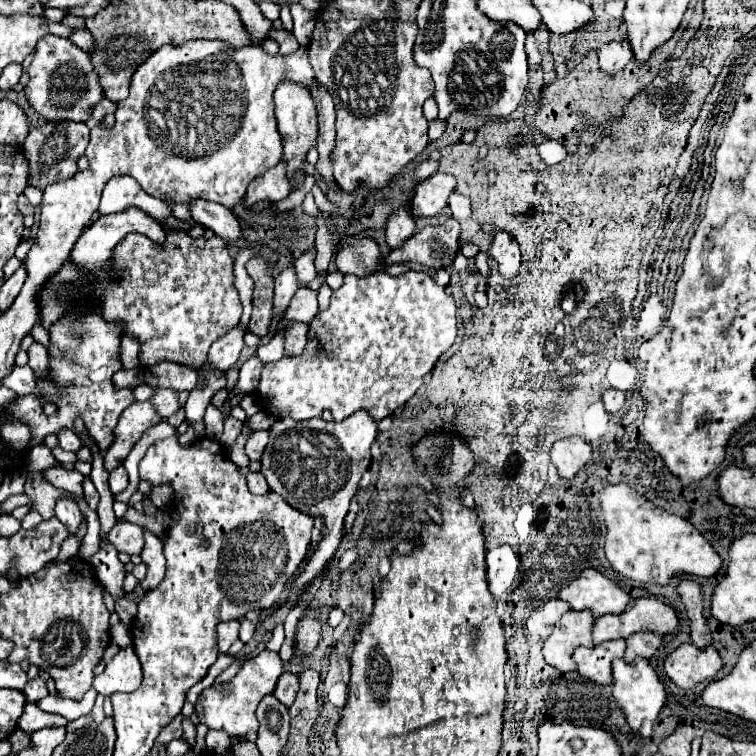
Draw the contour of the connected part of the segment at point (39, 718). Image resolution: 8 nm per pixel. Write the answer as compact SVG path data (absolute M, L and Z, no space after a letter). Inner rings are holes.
M26 703L24 712L18 720L18 727L28 734L32 734L45 727L53 725L66 726L69 721L57 714L40 710L35 703Z

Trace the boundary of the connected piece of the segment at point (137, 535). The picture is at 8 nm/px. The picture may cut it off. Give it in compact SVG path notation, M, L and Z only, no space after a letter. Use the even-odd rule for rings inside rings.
M118 522L110 534L108 534L108 540L116 546L118 552L124 552L124 554L140 554L142 548L144 548L144 532L140 526L136 524L128 524L128 522Z

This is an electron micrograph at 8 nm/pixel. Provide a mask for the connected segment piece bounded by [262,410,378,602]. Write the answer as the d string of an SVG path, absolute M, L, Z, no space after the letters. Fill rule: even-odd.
M358 410L348 420L342 422L324 422L322 418L310 418L296 422L292 418L276 420L270 428L270 442L262 456L262 474L268 480L272 492L280 494L288 504L298 508L304 514L324 518L324 526L332 540L336 542L320 542L312 556L308 558L304 570L294 580L290 588L290 596L286 602L294 600L300 592L304 592L316 576L322 574L326 562L338 550L342 540L344 518L348 514L350 500L358 490L358 482L364 470L372 462L370 446L378 436L378 422L368 416L368 412Z

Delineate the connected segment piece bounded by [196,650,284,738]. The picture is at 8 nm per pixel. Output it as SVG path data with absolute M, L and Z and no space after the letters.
M262 650L256 658L248 660L230 682L210 686L200 694L200 698L196 702L196 714L198 714L200 722L206 724L208 728L224 730L230 738L244 738L248 732L256 732L258 730L256 706L260 704L260 700L264 696L274 692L276 680L280 678L282 672L284 672L284 664L282 664L278 652Z

